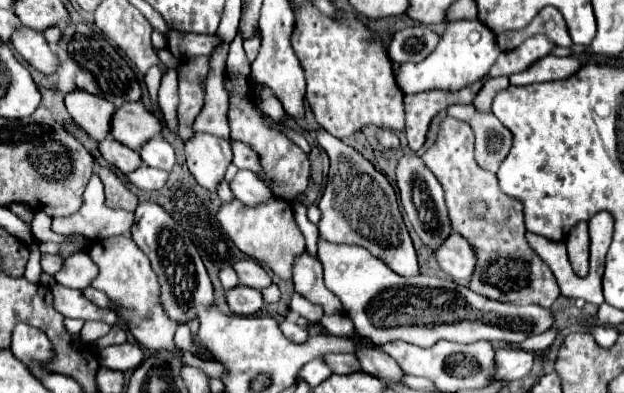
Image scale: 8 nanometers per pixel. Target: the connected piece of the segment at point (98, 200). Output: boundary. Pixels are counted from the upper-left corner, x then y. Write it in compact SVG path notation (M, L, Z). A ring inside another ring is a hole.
M94 175L84 191L82 207L70 217L52 219L52 231L70 235L78 233L94 239L106 239L114 235L130 235L130 223L134 223L134 213L108 209L102 201L102 183Z

